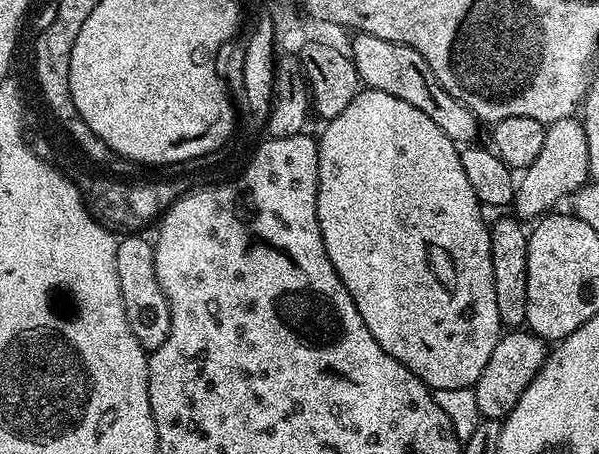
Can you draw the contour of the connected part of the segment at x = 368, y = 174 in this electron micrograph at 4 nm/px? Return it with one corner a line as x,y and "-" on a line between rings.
359,90
358,96
335,119
329,120
318,139
318,188
316,189
316,217
320,221
320,237
324,237
324,249
328,253
328,261
332,261
332,269
344,281
344,289
356,301
356,309
360,309
360,317
364,317
364,325
368,325
368,333
376,337
380,349
388,353
400,365
404,365
420,381
434,391
440,389
464,389
473,387
484,373
484,365
488,365
488,357
492,357
492,349
496,349
499,339
504,334
500,321
500,309
496,309
496,289
492,281
492,249
490,248
490,229
485,219
484,208
479,203
476,193
472,193
472,185
468,185
468,177
464,174
464,165
460,165
459,148
435,125
420,109
408,105
408,101
400,101
400,97
392,97
392,93

